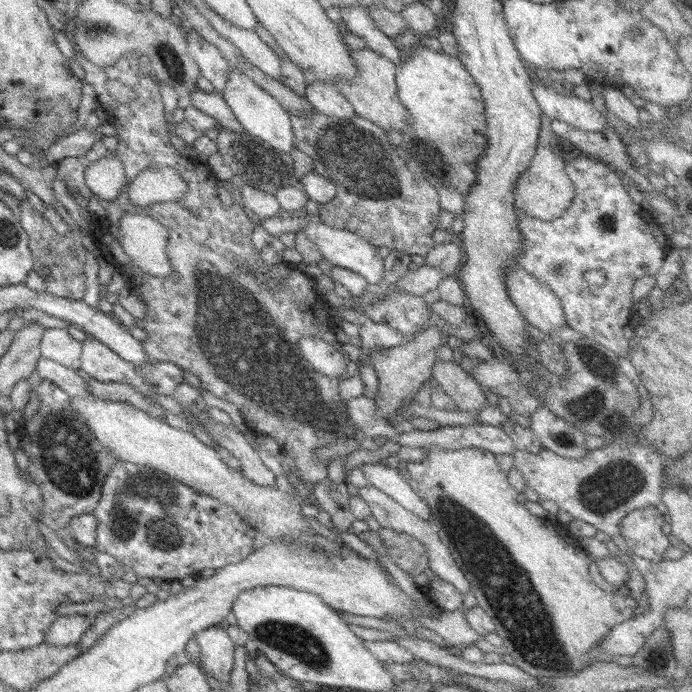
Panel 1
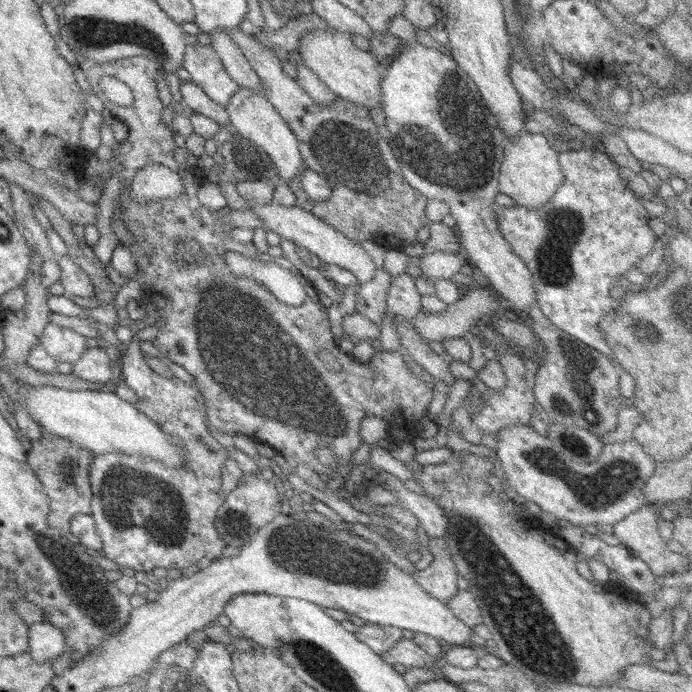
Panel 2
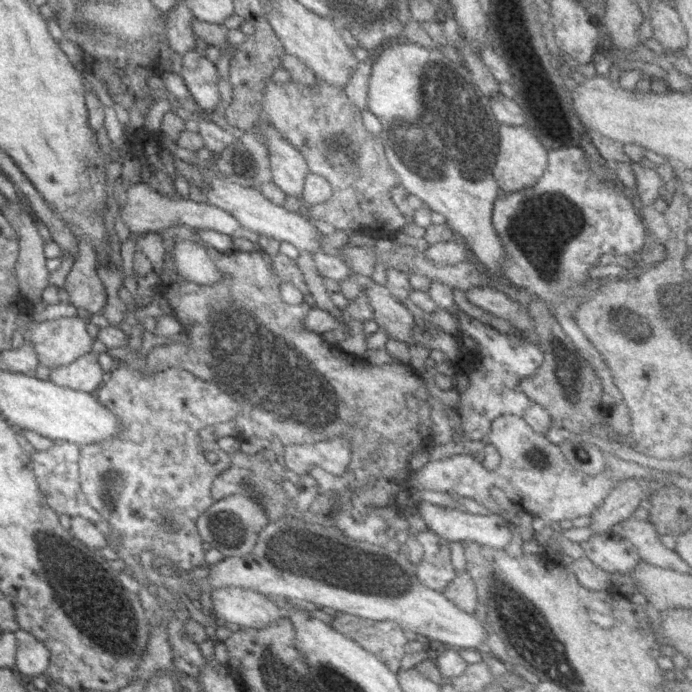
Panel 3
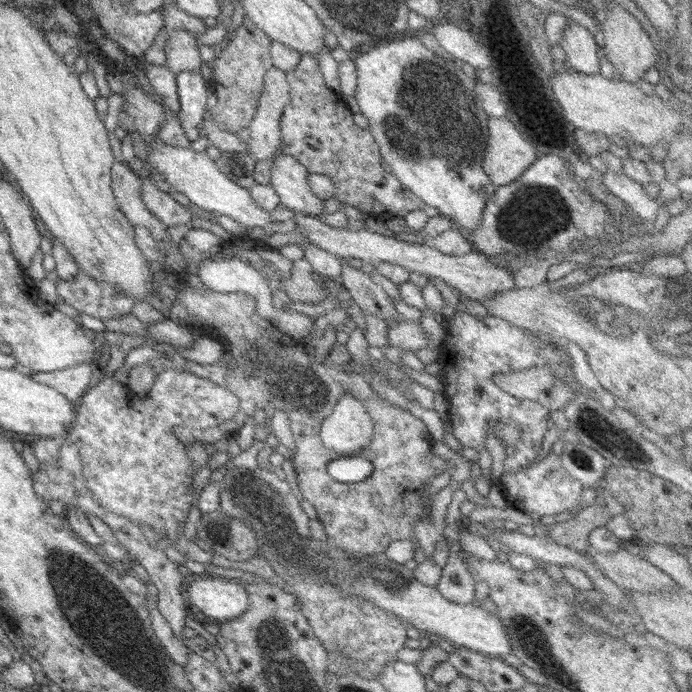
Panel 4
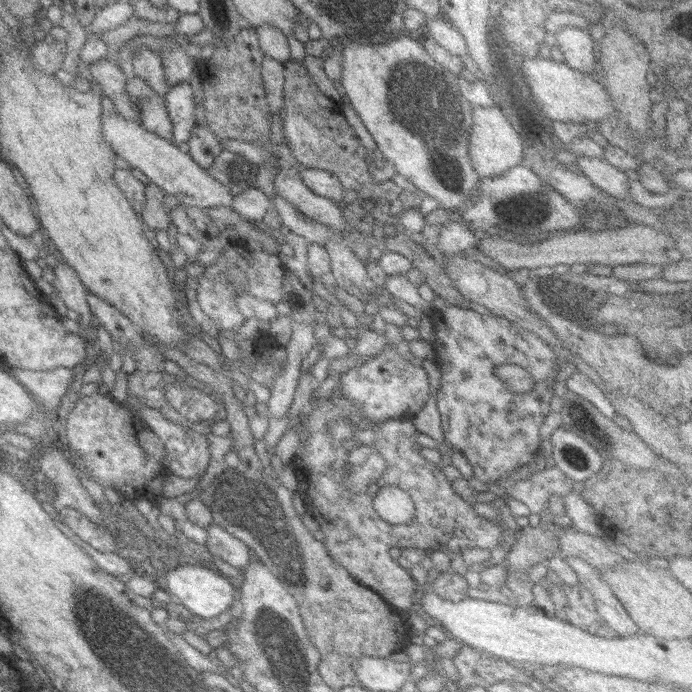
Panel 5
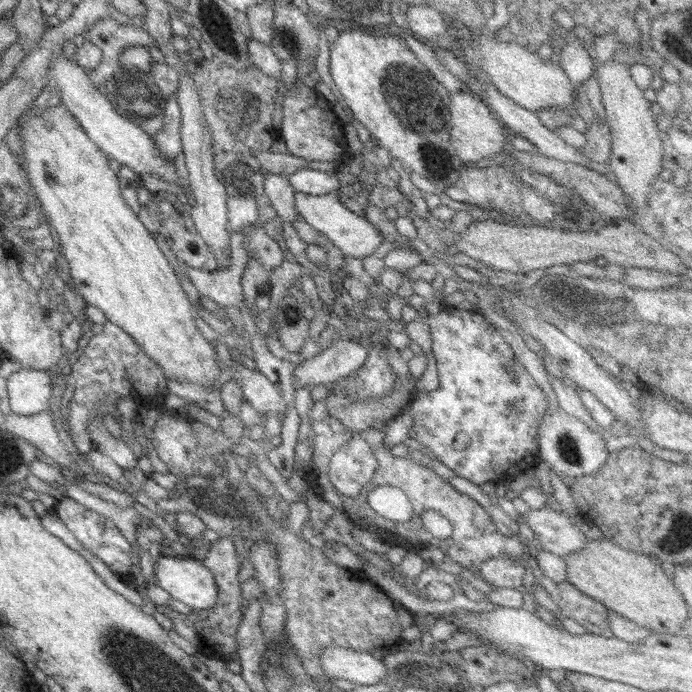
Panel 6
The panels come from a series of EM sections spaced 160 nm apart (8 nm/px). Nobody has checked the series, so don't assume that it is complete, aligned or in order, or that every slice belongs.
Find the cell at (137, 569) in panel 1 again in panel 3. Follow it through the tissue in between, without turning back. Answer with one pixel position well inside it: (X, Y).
(150, 484)

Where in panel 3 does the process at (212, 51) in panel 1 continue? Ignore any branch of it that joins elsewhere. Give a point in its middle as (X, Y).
(200, 77)

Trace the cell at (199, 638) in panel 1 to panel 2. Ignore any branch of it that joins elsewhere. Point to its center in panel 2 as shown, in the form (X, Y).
(213, 664)

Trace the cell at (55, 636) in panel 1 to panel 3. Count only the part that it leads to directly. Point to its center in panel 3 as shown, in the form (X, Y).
(32, 657)

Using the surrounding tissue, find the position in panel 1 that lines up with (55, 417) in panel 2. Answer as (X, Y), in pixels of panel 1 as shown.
(55, 417)

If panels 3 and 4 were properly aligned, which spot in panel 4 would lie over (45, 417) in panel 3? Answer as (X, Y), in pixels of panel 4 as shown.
(45, 417)

